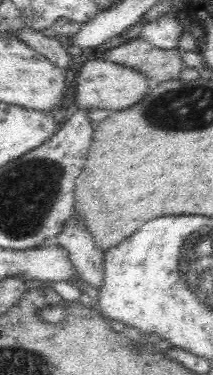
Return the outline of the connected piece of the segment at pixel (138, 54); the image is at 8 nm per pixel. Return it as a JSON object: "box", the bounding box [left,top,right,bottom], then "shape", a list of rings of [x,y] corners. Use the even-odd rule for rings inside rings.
{"box":[103,36,185,83],"shape":[[[141,36],[110,48],[103,56],[113,63],[141,72],[155,83],[178,80],[181,70],[185,68],[178,47],[163,50]]]}

